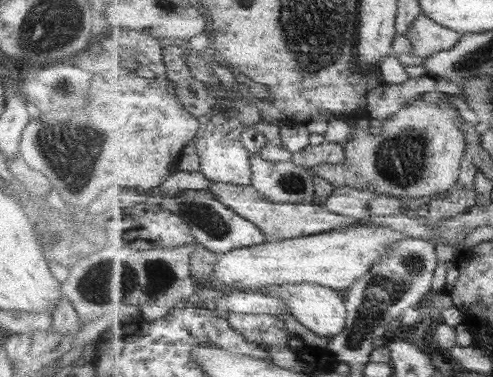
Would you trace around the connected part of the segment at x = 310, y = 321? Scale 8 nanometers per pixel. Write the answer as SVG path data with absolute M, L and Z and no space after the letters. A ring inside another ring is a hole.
M295 283L261 287L259 293L281 298L285 301L288 311L295 316L306 328L325 338L338 336L346 330L348 321L348 308L345 304L345 293L337 289L315 283Z

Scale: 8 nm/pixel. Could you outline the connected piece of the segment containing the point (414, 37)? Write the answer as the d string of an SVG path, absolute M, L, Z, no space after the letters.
M421 13L405 36L411 42L416 54L424 58L455 48L462 34L442 24L437 24L426 14Z

